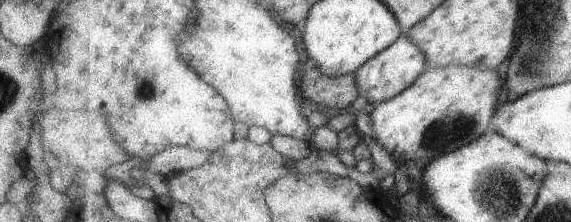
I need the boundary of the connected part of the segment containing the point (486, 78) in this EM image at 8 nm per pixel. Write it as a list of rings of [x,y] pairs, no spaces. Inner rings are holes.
[[[449,65],[426,70],[407,90],[375,104],[368,114],[375,140],[401,163],[443,156],[487,132],[501,86],[503,80],[495,70],[481,70],[479,66]]]

